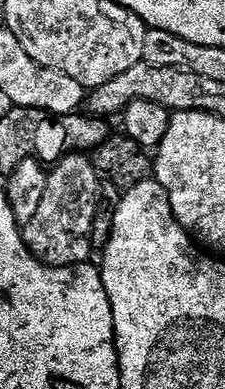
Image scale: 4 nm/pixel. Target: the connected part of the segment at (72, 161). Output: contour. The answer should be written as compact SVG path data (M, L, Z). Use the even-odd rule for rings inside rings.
M85 154L67 155L48 171L48 186L40 205L33 208L30 220L21 228L26 247L47 267L72 267L91 257L90 238L96 213L100 210L103 180L94 168L93 158ZM99 202L99 203L98 203Z

